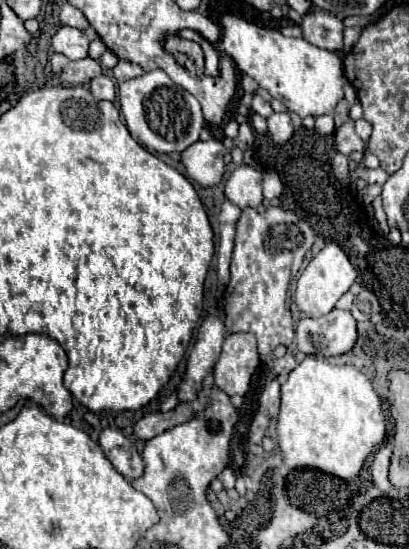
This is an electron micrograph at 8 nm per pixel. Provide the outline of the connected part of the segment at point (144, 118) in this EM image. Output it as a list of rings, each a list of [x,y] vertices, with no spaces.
[[[151,70],[139,78],[121,82],[119,104],[131,136],[137,138],[145,148],[159,154],[187,150],[199,140],[199,132],[205,126],[201,104],[197,102],[197,98],[179,84],[175,84],[163,70]]]

